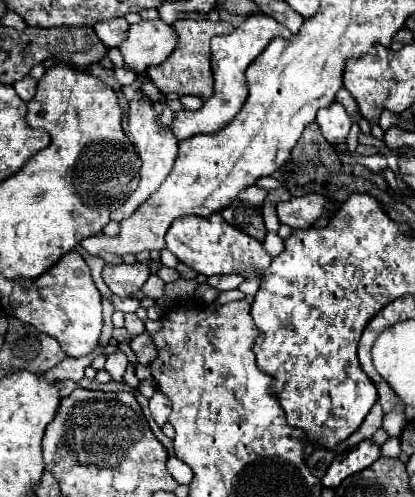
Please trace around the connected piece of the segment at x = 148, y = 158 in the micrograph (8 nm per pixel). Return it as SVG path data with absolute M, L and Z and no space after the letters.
M133 101L129 105L129 131L133 135L133 143L135 143L135 149L137 149L137 155L141 159L141 179L139 179L139 185L135 189L135 193L125 201L125 205L121 205L117 211L111 213L111 219L113 221L121 221L125 217L131 217L133 211L151 195L159 189L159 185L163 183L163 179L169 175L171 167L173 167L173 161L177 157L177 141L171 133L169 127L165 127L159 119L157 119L157 111L153 109L153 103L151 101Z

